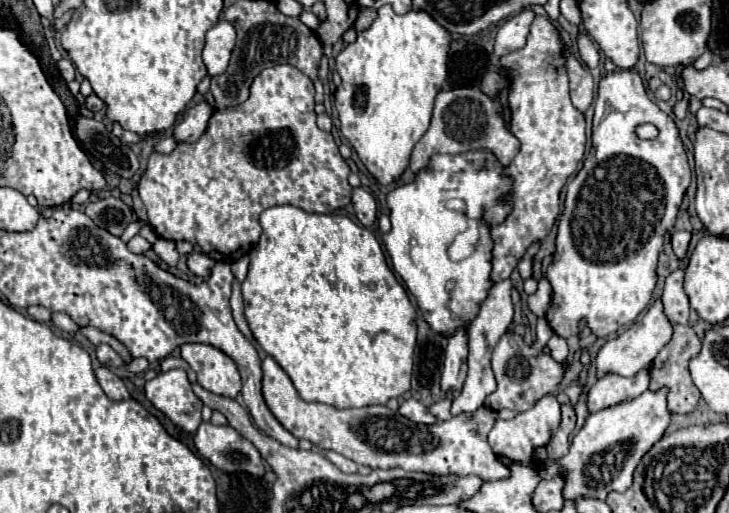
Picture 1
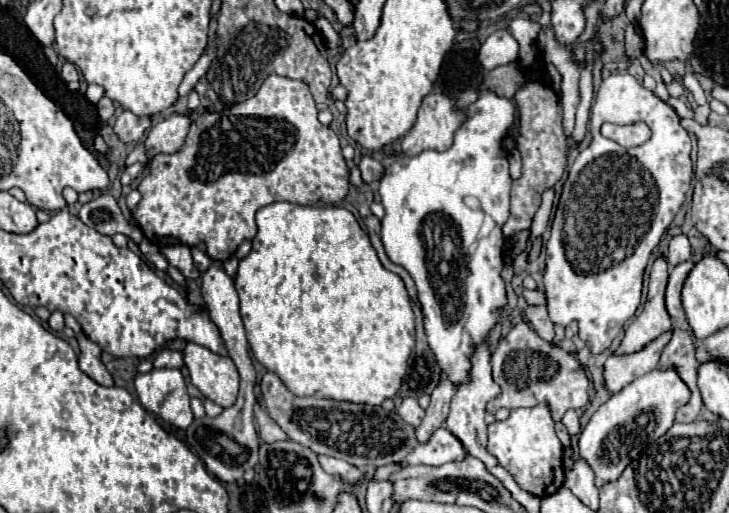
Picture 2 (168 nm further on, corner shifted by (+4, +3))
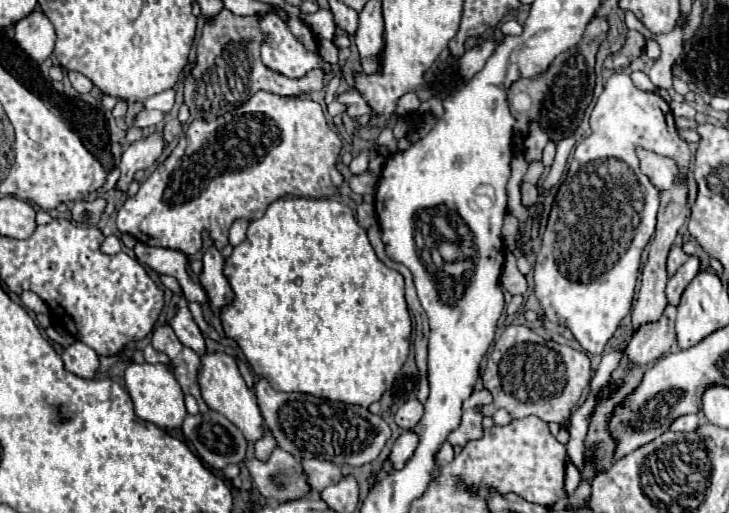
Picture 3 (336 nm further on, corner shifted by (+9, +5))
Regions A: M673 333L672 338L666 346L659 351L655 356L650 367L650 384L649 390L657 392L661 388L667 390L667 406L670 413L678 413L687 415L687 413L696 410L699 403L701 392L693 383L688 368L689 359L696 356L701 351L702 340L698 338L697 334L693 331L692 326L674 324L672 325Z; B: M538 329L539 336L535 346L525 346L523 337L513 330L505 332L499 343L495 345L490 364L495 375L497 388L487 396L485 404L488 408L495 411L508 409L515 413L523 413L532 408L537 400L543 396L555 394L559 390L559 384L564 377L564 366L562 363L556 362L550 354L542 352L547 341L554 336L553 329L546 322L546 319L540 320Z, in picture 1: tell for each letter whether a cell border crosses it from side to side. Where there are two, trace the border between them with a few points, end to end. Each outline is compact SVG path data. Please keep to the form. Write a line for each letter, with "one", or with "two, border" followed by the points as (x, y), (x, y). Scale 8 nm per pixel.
A: one
B: one

